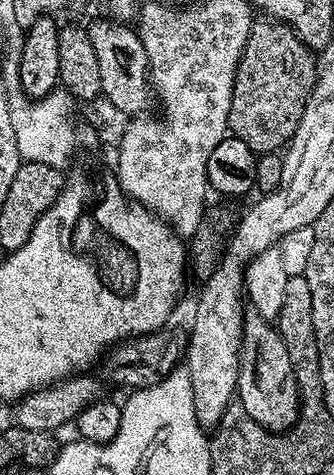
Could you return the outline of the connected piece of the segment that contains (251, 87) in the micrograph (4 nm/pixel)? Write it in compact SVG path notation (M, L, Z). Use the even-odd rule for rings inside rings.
M279 21L253 22L236 66L234 89L228 114L229 128L268 127L265 135L251 135L240 131L238 138L246 141L257 153L276 153L292 142L292 134L302 121L312 89L316 86L318 59L299 35ZM281 146L281 147L280 147Z

